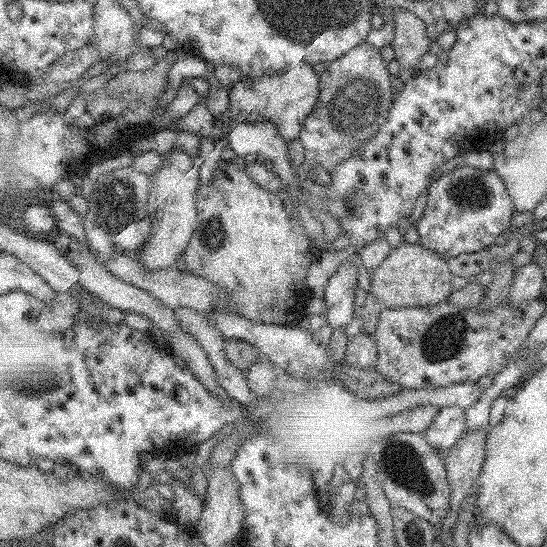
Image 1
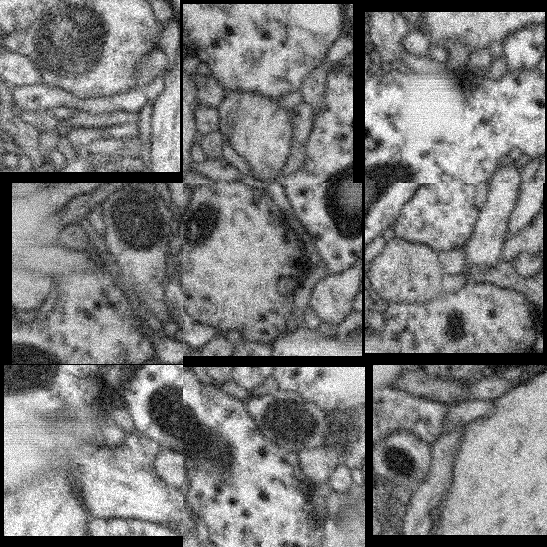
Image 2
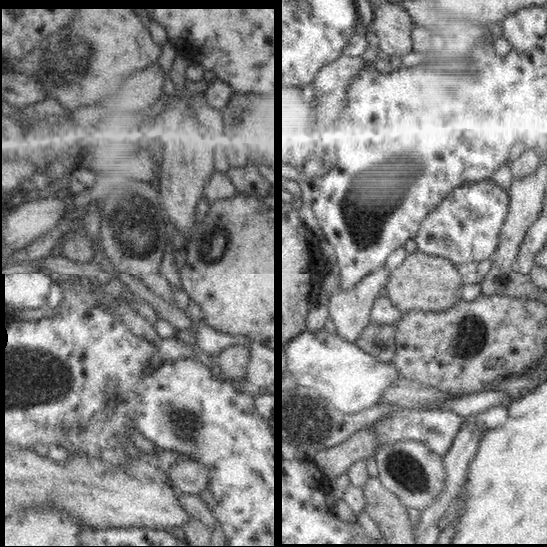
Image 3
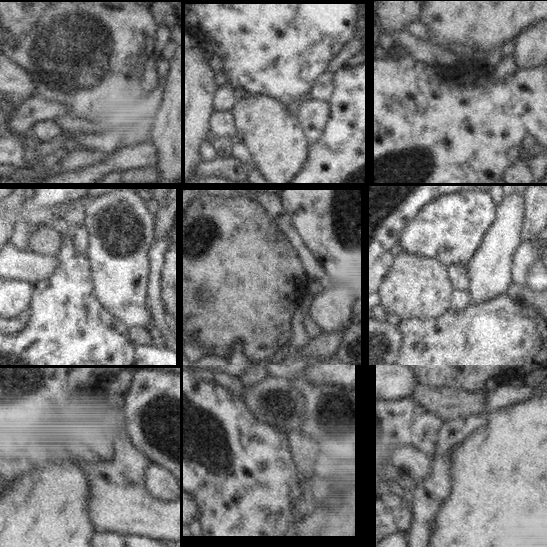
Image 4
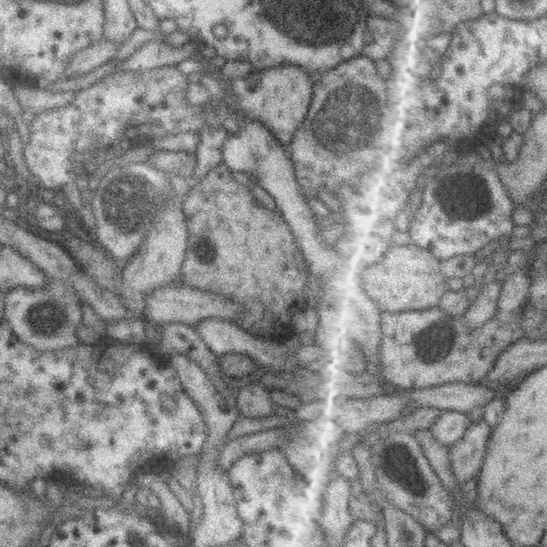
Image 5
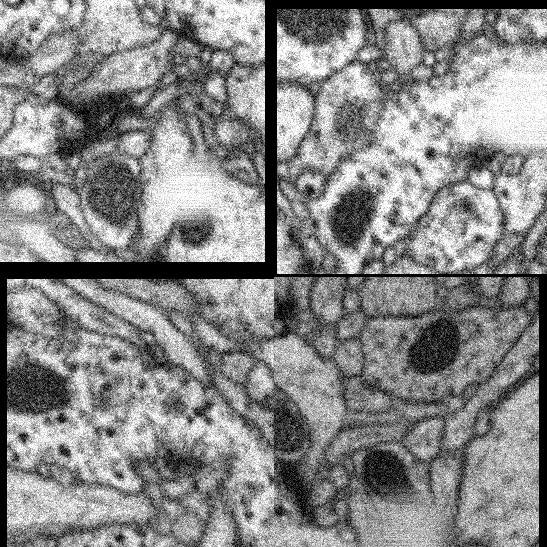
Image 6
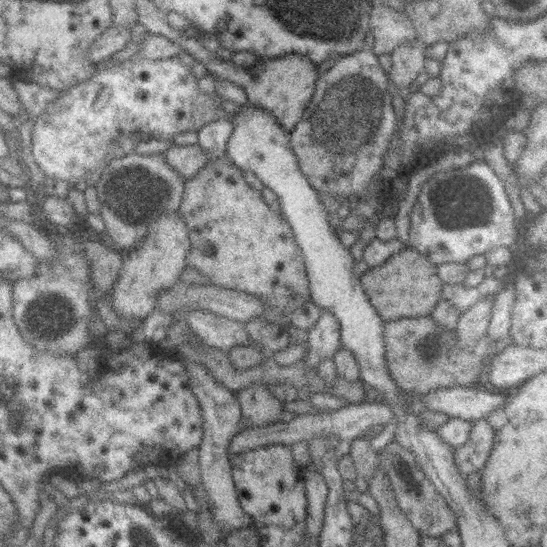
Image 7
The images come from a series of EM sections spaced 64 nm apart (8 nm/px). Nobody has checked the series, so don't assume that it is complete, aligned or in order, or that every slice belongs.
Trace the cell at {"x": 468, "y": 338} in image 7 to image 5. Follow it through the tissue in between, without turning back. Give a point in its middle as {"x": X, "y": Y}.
{"x": 485, "y": 308}

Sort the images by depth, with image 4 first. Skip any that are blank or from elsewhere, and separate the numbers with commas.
4, 2, 3, 6, 1, 5, 7

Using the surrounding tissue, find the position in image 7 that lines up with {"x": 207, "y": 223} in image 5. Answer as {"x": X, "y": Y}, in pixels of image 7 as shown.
{"x": 209, "y": 218}

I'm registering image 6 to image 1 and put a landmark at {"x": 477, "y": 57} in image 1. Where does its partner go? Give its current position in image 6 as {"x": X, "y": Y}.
{"x": 474, "y": 72}

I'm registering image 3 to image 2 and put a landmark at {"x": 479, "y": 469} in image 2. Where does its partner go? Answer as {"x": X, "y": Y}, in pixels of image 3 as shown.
{"x": 486, "y": 479}

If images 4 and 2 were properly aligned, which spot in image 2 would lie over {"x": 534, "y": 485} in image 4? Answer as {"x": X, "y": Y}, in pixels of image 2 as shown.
{"x": 532, "y": 472}

